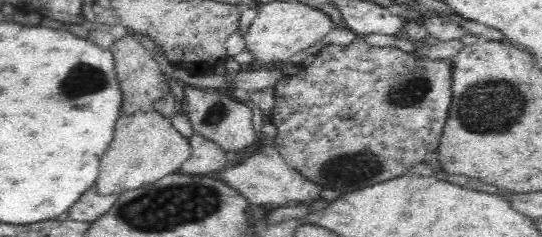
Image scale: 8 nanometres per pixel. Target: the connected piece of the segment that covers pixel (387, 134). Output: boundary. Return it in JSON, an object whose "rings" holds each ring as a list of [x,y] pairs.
{"rings":[[[361,34],[346,46],[325,45],[311,66],[303,66],[299,74],[285,74],[273,86],[276,101],[269,118],[277,127],[275,147],[305,178],[341,195],[404,175],[438,148],[453,100],[453,69],[452,57],[433,60],[397,47],[371,46]]]}

